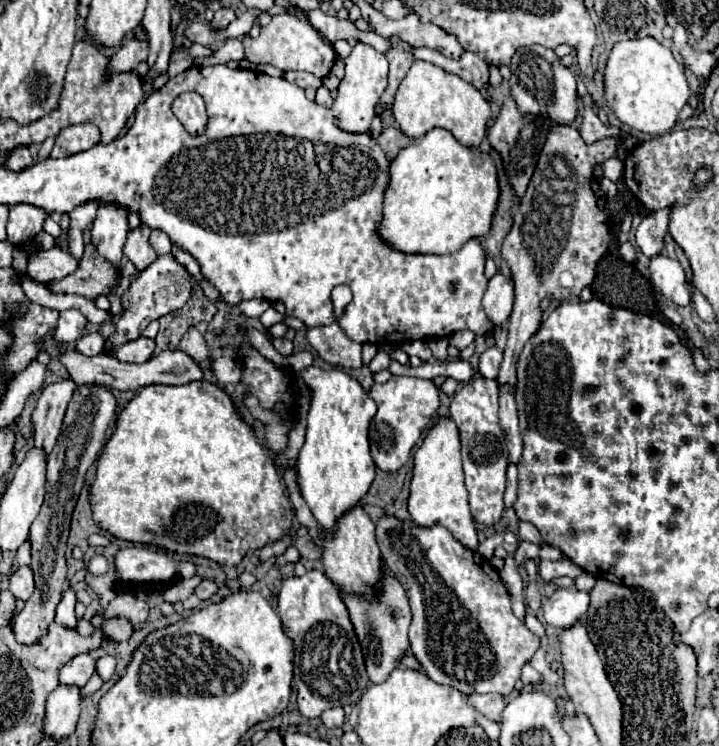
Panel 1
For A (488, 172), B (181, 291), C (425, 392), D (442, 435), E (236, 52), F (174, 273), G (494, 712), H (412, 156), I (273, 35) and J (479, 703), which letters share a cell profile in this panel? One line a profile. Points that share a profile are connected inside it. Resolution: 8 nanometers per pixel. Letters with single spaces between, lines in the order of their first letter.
A H
B F
C
D
E
G J
I

